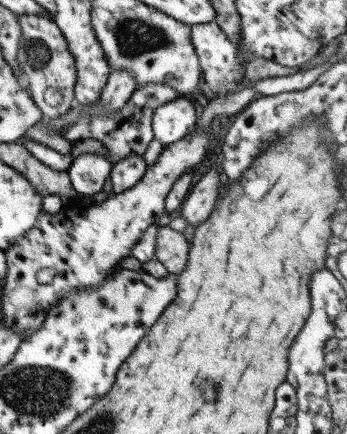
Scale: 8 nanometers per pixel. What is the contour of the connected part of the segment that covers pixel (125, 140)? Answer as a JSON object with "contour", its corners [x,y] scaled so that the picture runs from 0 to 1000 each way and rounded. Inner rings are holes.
{"contour":[[[418,191],[398,196],[395,205],[378,214],[369,235],[340,258],[323,258],[311,267],[248,267],[242,258],[219,281],[196,283],[179,304],[179,320],[193,327],[236,325],[242,320],[271,320],[297,332],[305,346],[334,364],[369,362],[383,353],[409,357],[432,325],[441,323],[435,302],[435,267],[441,251],[501,228],[519,226],[519,214],[499,207],[499,200],[476,191]]]}

